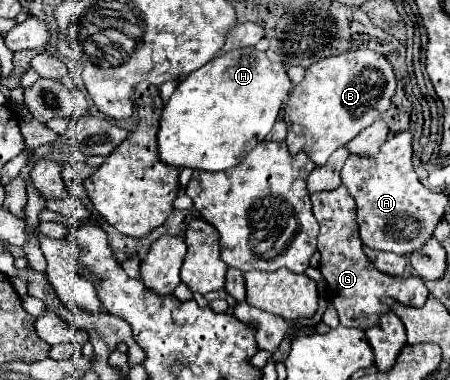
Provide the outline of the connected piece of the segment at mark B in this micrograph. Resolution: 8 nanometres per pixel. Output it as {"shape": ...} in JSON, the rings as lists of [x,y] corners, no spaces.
{"shape":[[[357,49],[317,61],[307,69],[305,79],[293,87],[285,105],[289,153],[305,151],[315,165],[325,165],[333,151],[347,145],[391,107],[395,87],[393,65],[377,51]]]}

